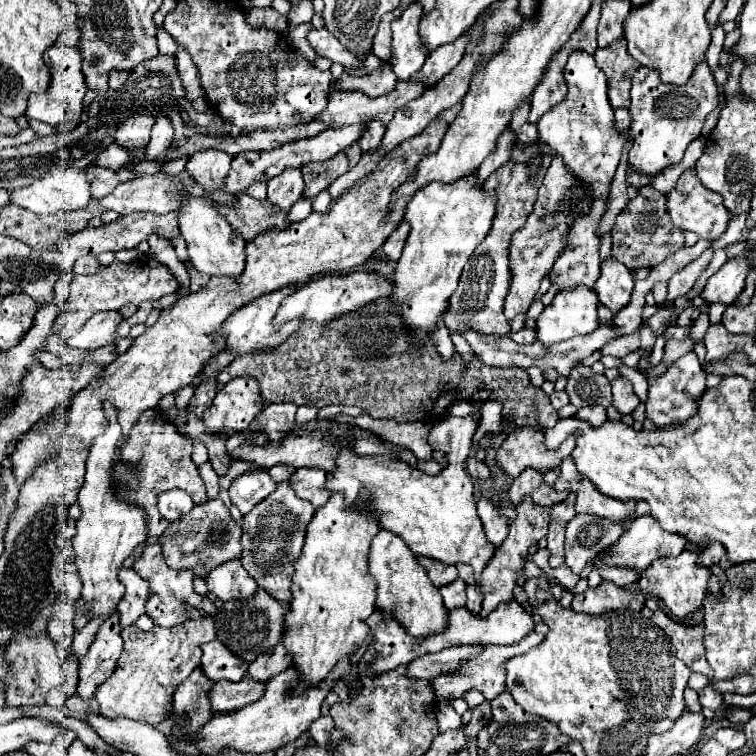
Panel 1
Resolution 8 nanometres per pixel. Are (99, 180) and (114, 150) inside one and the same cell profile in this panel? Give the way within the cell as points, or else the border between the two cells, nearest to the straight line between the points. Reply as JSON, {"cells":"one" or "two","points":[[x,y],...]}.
{"cells":"two","points":[[95,162],[97,164],[100,164],[102,167],[107,167],[113,169],[114,171],[120,170],[120,167],[123,167],[124,165],[128,164]]}

